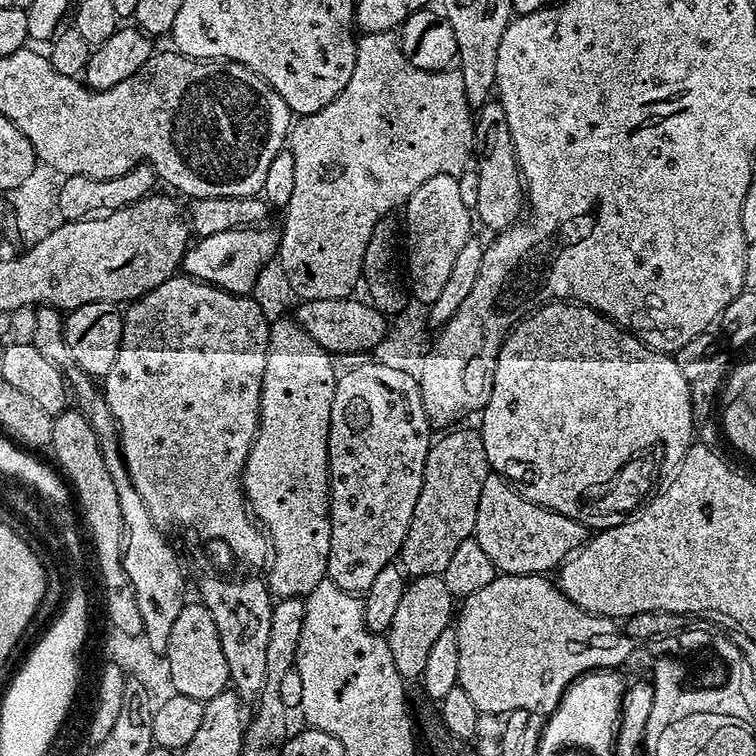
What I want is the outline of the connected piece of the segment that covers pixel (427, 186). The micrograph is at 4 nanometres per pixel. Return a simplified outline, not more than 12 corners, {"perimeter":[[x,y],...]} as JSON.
{"perimeter":[[457,177],[426,178],[403,205],[411,295],[445,289],[474,216]]}

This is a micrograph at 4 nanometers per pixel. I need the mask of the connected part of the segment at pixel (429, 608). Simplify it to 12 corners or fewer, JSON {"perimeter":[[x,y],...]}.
{"perimeter":[[440,576],[405,587],[386,633],[394,666],[419,681],[454,597]]}

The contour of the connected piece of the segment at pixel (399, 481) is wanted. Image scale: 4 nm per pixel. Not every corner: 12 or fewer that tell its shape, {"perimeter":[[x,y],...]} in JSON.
{"perimeter":[[339,373],[327,579],[399,557],[424,481],[419,379]]}

